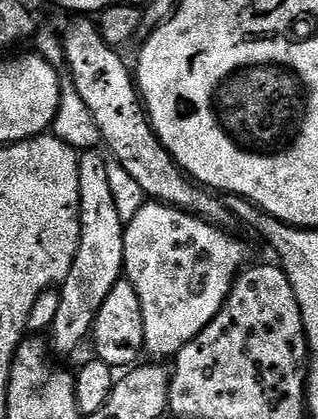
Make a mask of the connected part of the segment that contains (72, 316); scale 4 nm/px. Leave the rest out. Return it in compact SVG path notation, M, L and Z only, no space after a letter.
M83 150L78 156L78 172L80 173L80 249L76 253L76 261L72 261L72 269L68 277L60 285L60 309L56 313L56 321L52 328L52 347L59 356L74 351L82 342L91 338L94 322L100 313L100 305L104 305L108 293L112 293L112 285L124 278L124 233L126 225L120 219L116 209L115 198L112 197L108 182L106 164L107 156L101 150Z

